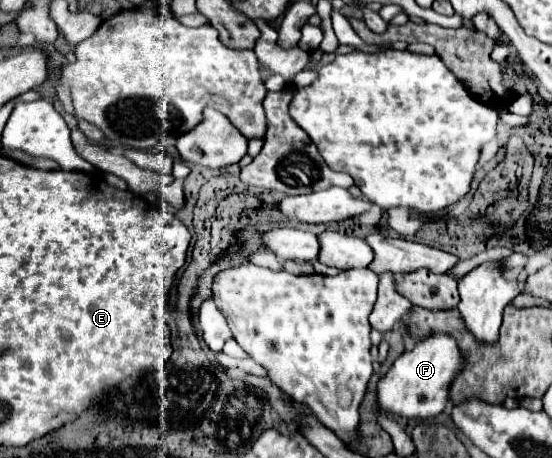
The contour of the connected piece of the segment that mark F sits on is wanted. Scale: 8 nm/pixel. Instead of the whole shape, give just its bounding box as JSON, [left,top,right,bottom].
[377,334,463,420]

